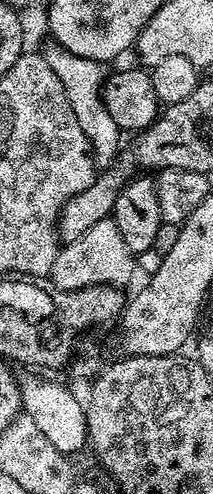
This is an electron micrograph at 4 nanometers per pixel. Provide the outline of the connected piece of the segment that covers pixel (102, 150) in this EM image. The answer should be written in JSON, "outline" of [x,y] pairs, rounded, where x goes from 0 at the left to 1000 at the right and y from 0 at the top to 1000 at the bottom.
{"outline":[[[263,91],[207,97],[202,109],[221,132],[239,132],[239,140],[258,140],[258,156],[277,156],[277,164],[315,188],[315,204],[333,204],[352,245],[371,245],[371,255],[408,277],[418,302],[437,310],[441,332],[474,342],[512,338],[559,312],[559,300],[577,289],[577,269],[549,259],[540,245],[521,245],[521,229],[502,229],[493,209],[474,200],[474,178],[502,158],[498,138],[423,119],[352,115],[329,103],[300,103]]]}

